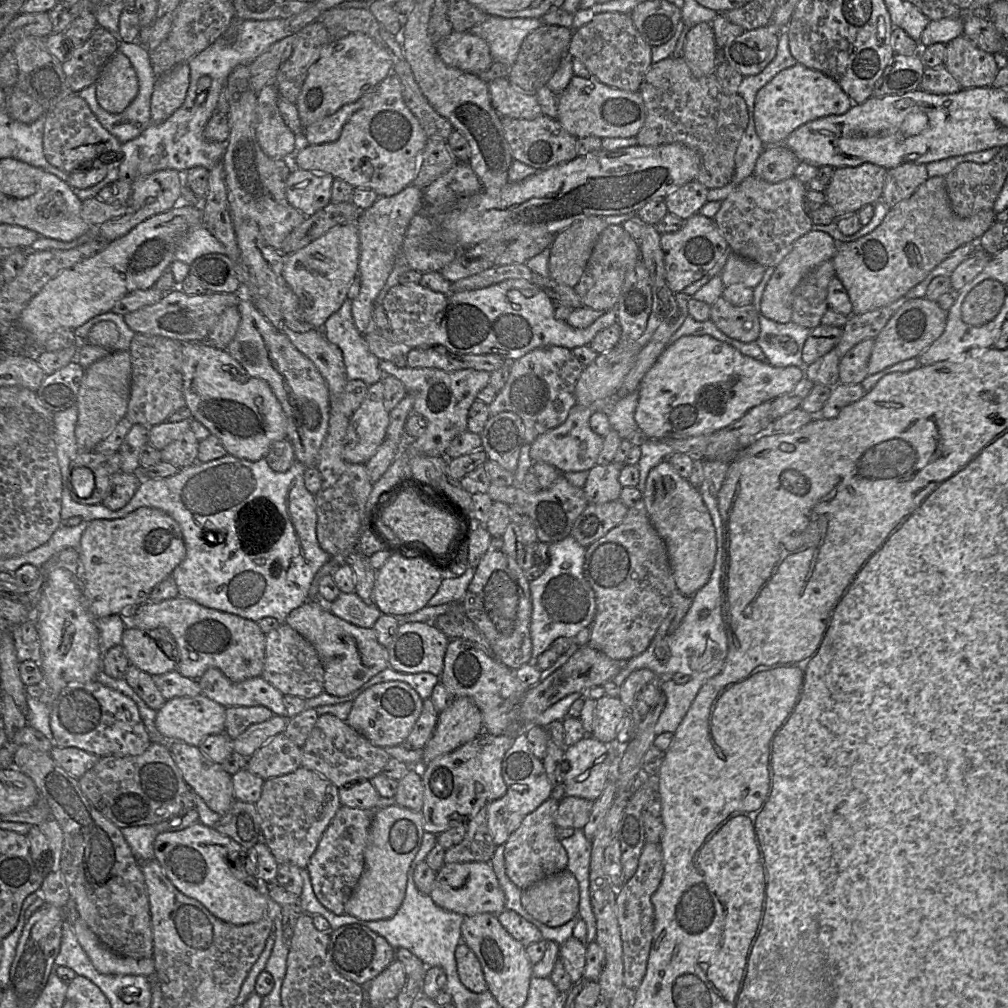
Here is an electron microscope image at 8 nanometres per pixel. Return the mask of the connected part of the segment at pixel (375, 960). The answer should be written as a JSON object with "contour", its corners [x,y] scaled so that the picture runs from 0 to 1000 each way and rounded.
{"contour":[[[345,917],[327,926],[324,946],[335,965],[355,977],[361,977],[375,968],[393,951],[392,943],[383,932],[365,920]]]}

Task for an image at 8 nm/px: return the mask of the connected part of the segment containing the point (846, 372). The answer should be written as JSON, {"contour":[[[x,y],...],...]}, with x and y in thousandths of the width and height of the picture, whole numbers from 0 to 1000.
{"contour":[[[859,336],[848,342],[834,354],[831,363],[832,380],[853,381],[861,371],[861,359],[867,336]]]}

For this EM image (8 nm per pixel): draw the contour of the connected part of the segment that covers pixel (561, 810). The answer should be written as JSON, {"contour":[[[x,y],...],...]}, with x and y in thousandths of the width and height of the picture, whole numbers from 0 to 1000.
{"contour":[[[561,790],[552,806],[553,820],[578,822],[584,814],[589,796],[580,792]]]}

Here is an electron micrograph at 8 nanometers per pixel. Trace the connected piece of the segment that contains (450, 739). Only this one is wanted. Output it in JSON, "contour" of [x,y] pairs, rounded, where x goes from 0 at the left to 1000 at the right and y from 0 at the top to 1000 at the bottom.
{"contour":[[[452,691],[445,701],[436,707],[433,722],[420,742],[420,759],[447,747],[470,734],[479,725],[478,708],[471,696],[464,691]]]}

